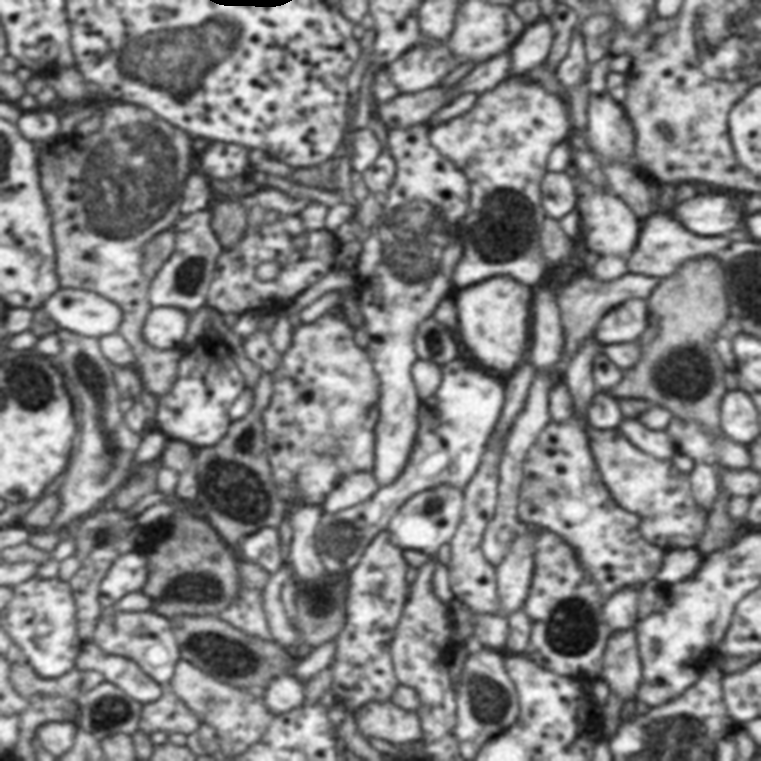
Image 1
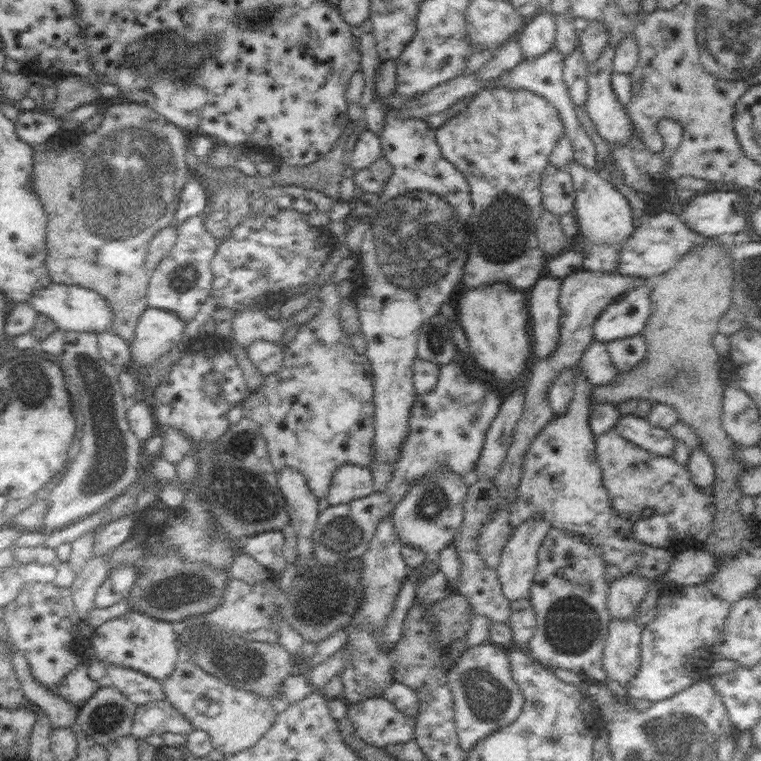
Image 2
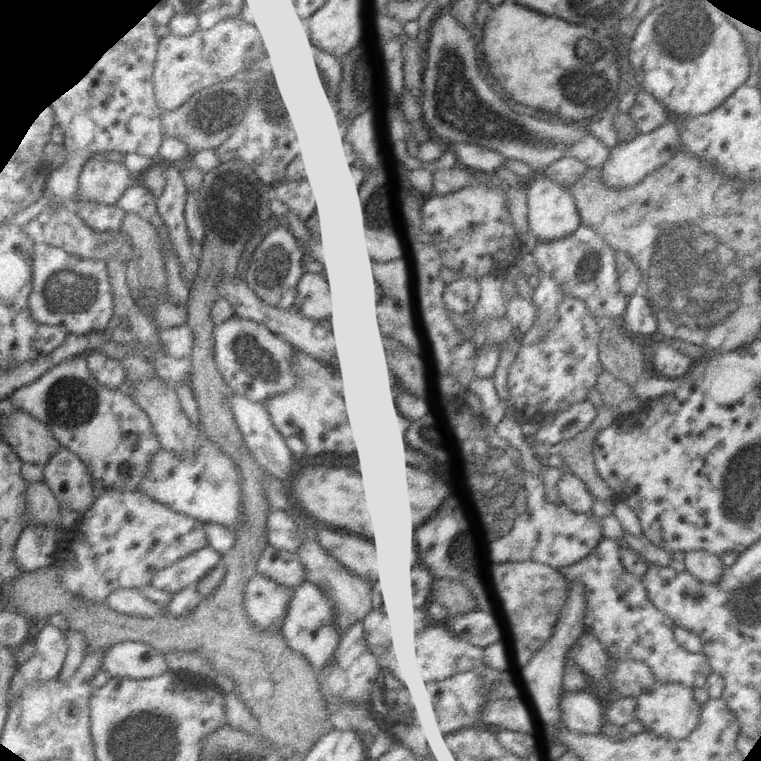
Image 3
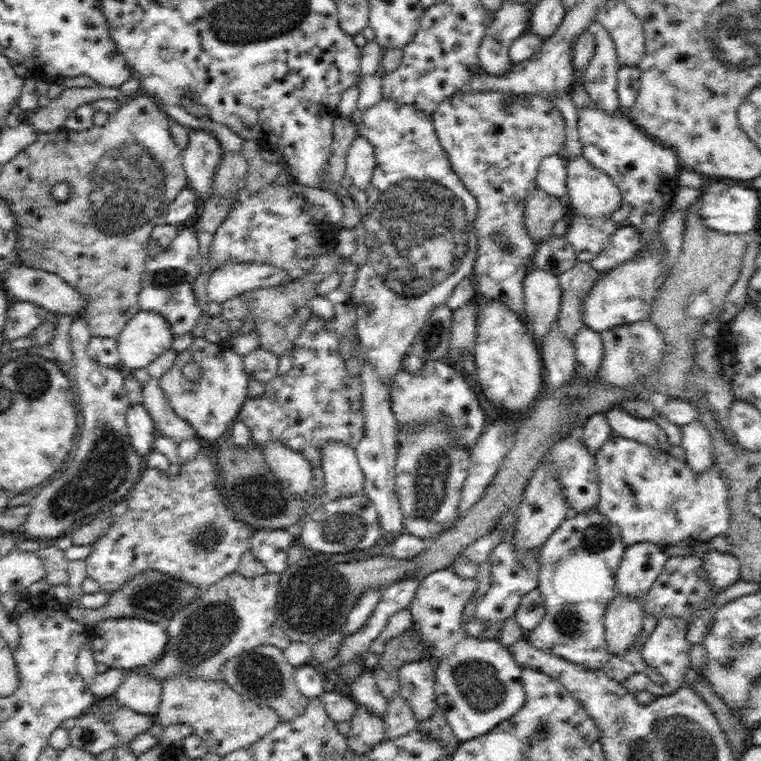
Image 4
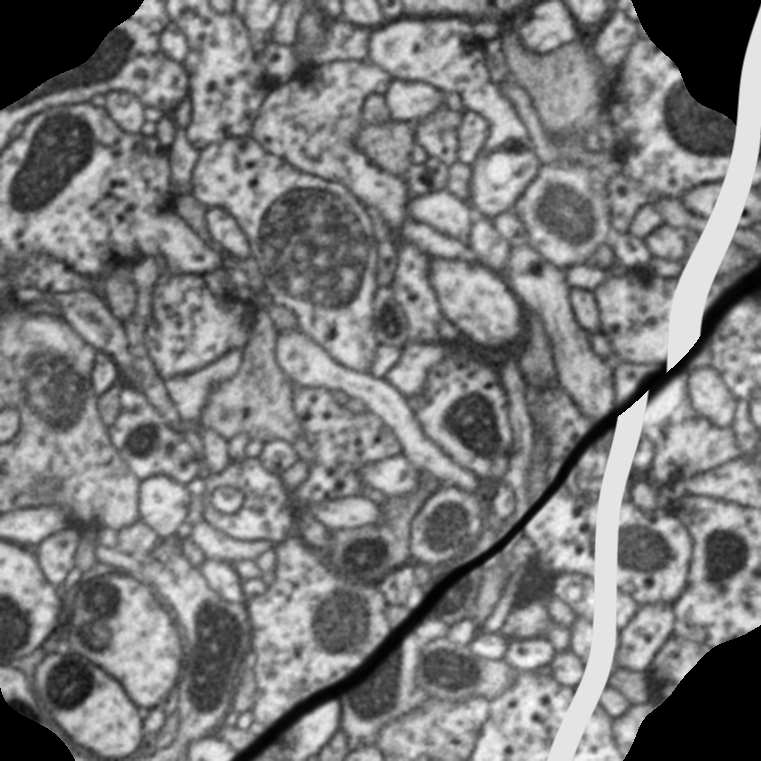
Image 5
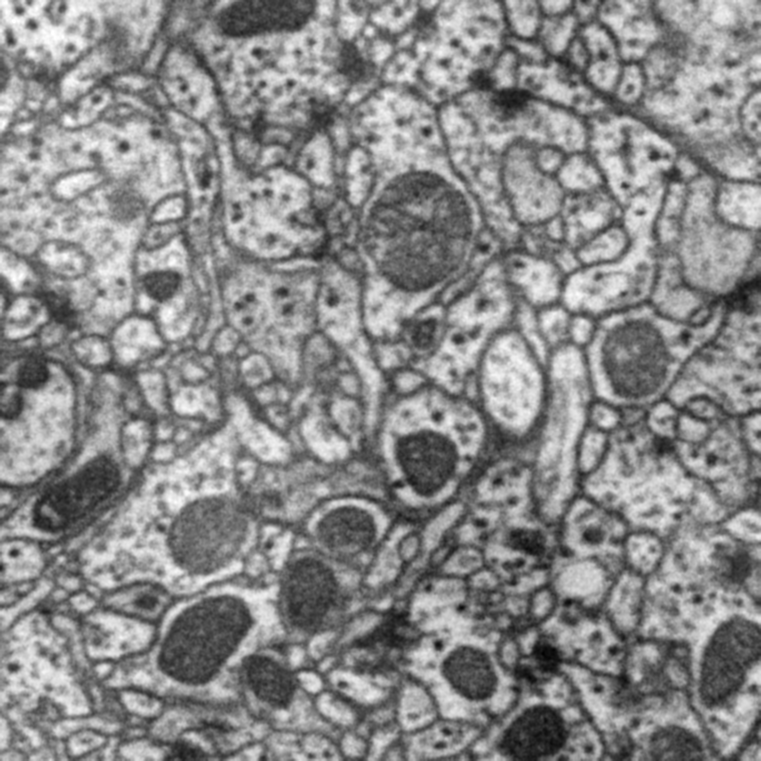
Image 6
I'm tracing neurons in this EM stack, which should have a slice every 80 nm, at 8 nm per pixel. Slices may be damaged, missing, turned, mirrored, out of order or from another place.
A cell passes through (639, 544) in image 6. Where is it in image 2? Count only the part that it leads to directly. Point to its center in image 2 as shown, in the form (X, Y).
(626, 594)

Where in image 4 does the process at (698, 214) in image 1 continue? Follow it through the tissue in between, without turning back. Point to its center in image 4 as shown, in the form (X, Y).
(729, 209)

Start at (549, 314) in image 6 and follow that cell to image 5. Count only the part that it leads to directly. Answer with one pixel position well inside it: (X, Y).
(487, 242)

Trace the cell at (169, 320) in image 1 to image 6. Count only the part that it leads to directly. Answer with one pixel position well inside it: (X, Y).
(138, 338)

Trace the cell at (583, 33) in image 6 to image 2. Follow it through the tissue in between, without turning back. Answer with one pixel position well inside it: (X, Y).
(611, 119)

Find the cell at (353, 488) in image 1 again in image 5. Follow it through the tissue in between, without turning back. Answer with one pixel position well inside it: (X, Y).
(396, 475)

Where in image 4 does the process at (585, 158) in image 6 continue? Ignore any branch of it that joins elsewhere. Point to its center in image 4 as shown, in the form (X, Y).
(592, 194)

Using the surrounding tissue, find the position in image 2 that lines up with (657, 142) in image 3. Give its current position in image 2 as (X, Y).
(40, 295)

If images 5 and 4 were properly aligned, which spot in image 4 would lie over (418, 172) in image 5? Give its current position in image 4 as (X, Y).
(545, 241)

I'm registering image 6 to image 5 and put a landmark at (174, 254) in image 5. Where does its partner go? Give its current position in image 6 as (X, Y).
(304, 158)

